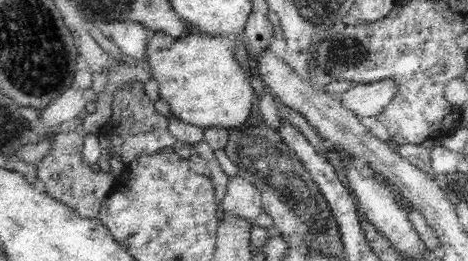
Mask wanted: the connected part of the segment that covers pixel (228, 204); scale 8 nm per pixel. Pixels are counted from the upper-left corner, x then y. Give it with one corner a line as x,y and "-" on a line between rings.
237,174
229,178
224,201
222,201
223,217
226,212
234,210
242,214
250,221
260,213
261,191
254,183

